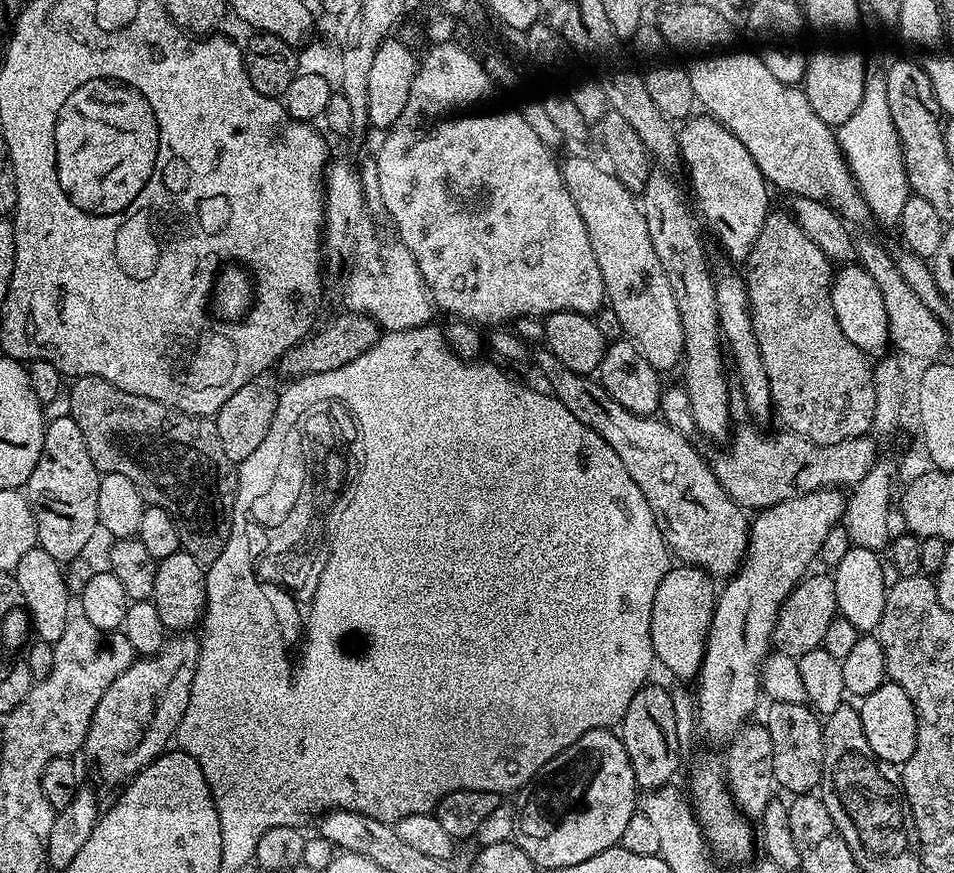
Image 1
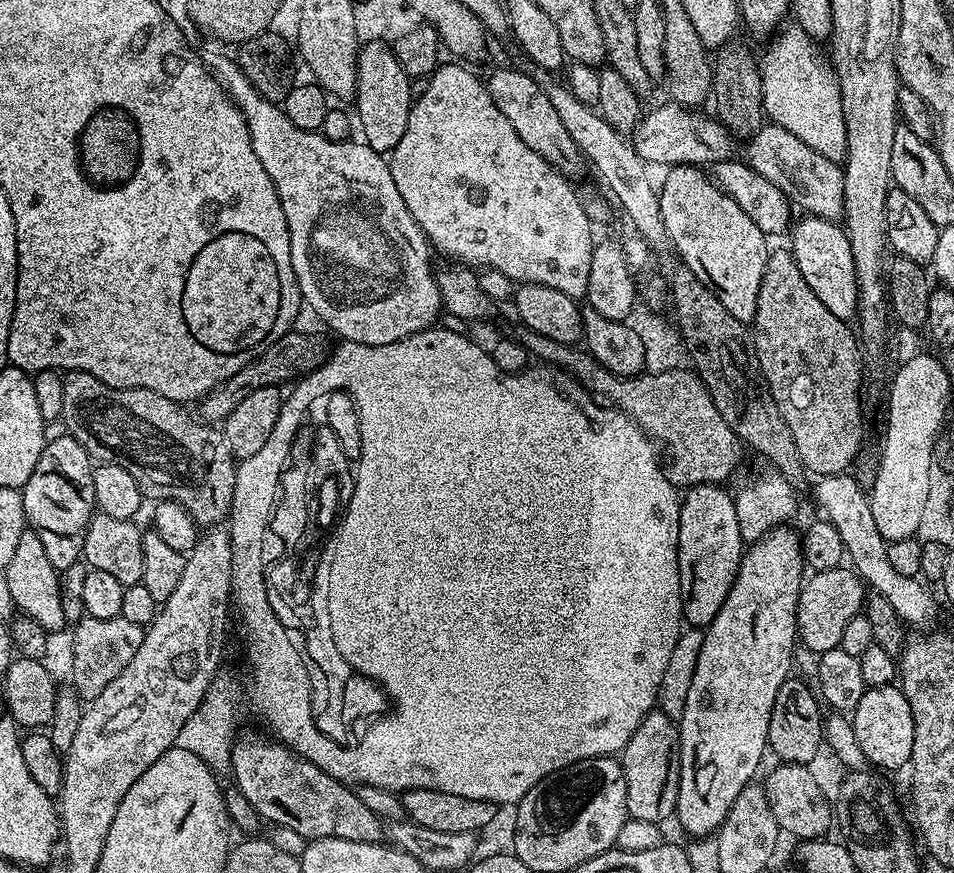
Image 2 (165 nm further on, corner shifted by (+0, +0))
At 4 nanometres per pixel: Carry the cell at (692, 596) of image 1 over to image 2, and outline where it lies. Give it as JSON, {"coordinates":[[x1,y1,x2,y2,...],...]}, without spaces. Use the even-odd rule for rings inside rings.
{"coordinates":[[695,484,683,493,680,502,678,566,684,575,683,619,692,626,707,626,722,610,746,551,746,542,738,530,736,501,726,489,718,484]]}

